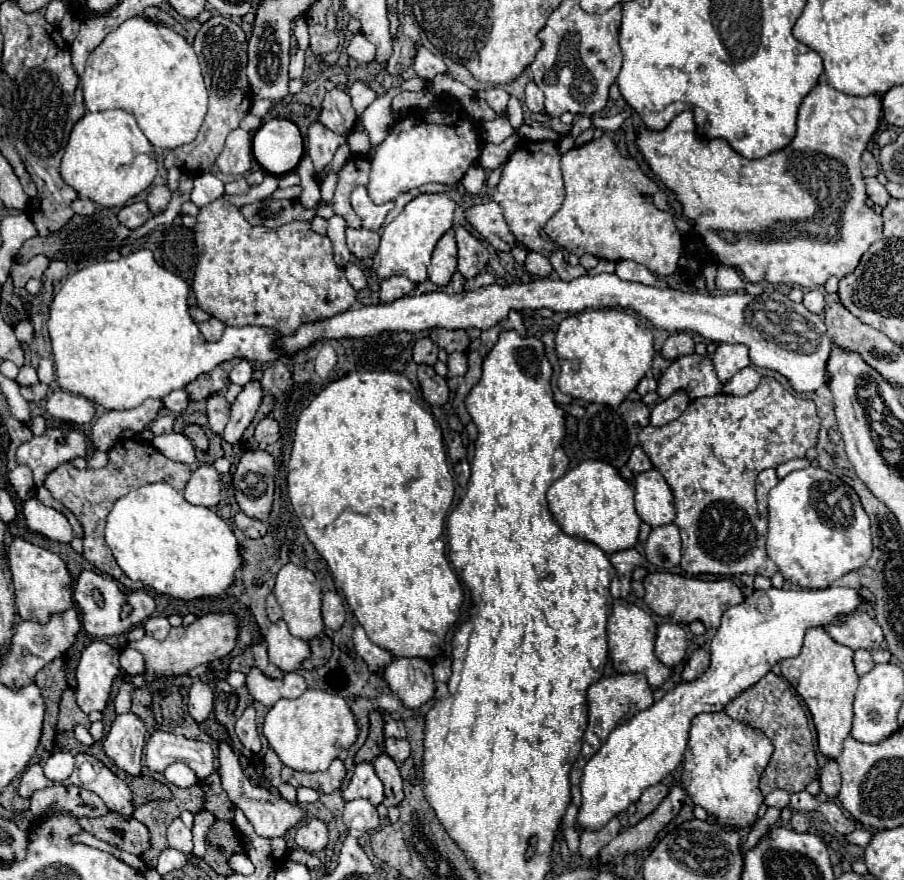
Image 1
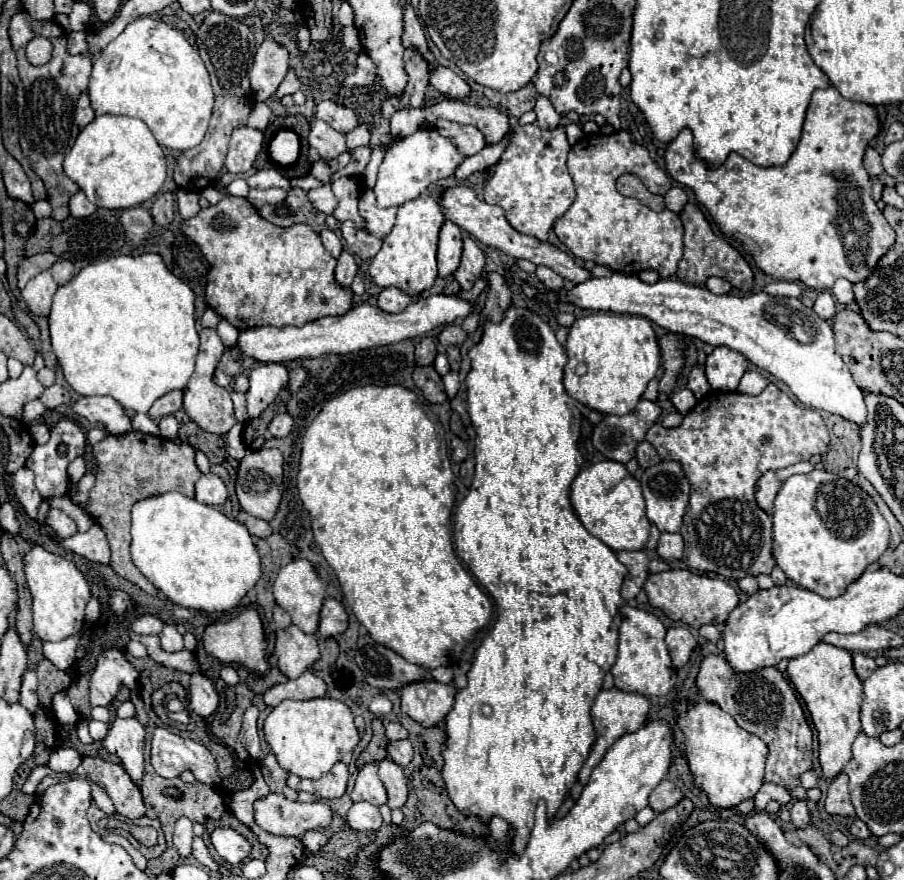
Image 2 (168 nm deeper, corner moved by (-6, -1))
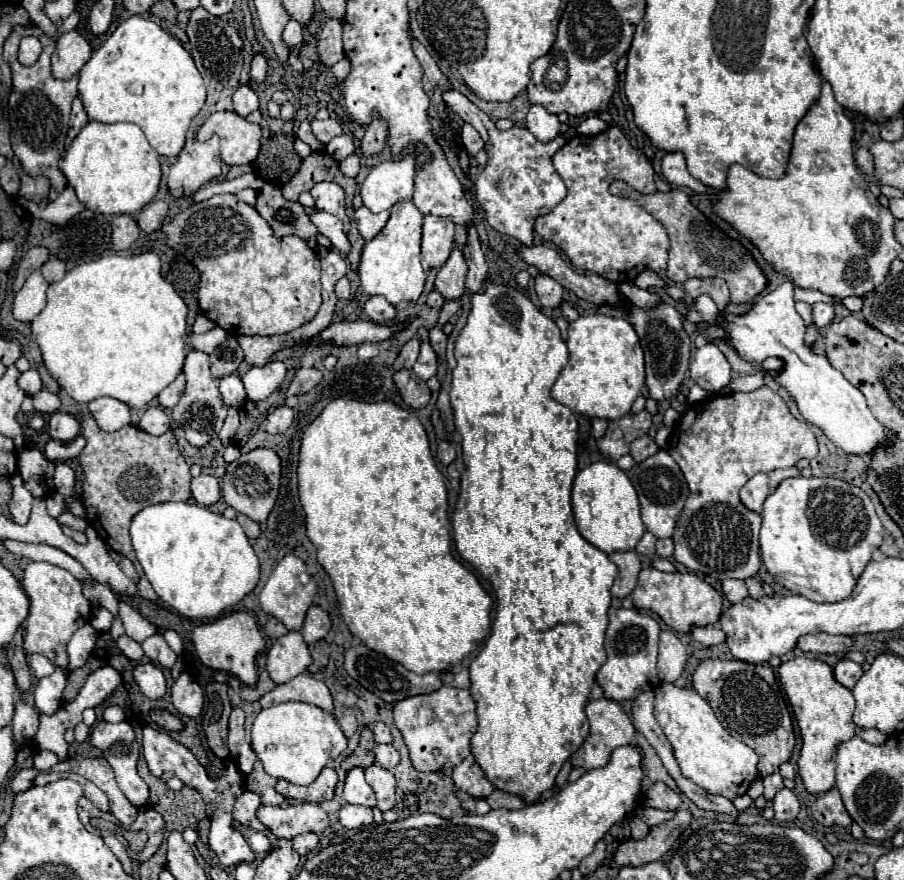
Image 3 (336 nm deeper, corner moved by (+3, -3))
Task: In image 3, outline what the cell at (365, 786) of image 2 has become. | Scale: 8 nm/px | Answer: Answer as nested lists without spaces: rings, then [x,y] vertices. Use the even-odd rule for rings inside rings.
[[[356,767],[346,775],[346,787],[344,787],[342,797],[346,803],[352,803],[352,805],[376,807],[376,795],[364,779],[364,769]]]

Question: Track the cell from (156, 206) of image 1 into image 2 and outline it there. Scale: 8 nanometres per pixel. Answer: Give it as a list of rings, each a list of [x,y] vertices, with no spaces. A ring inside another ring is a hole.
[[[161,193],[151,205],[151,215],[157,225],[169,225],[175,217],[175,195]]]

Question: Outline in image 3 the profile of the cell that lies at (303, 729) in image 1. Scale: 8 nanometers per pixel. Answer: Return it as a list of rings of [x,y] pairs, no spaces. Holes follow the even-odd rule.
[[[278,703],[262,709],[252,727],[252,749],[264,763],[268,775],[294,785],[310,785],[330,759],[336,759],[348,745],[336,717],[310,703]]]

